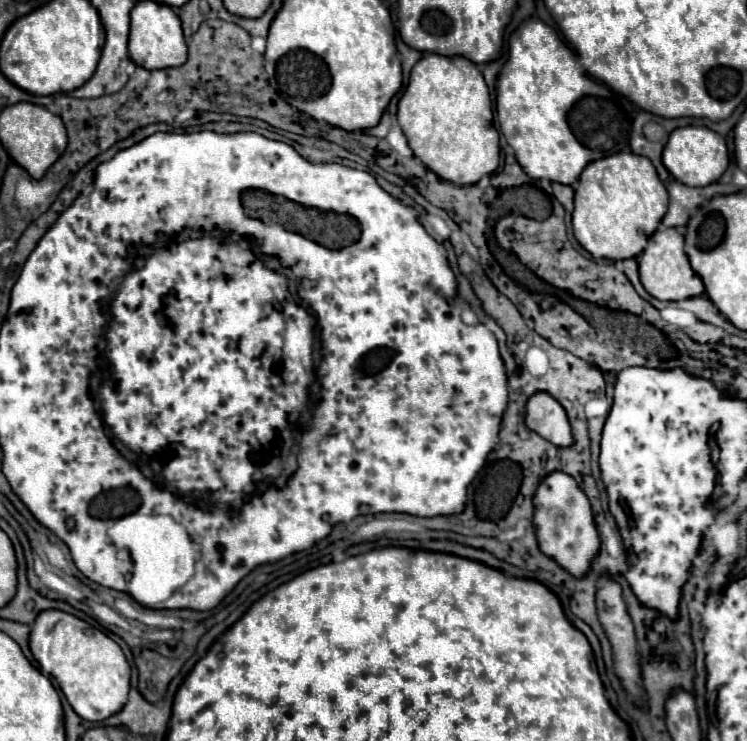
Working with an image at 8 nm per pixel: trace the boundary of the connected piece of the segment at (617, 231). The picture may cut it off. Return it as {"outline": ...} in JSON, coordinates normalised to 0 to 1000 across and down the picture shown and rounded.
{"outline":[[[829,205],[805,216],[791,219],[780,235],[775,238],[770,254],[770,283],[767,283],[767,316],[772,327],[794,345],[794,348],[815,348],[815,351],[839,351],[850,348],[863,337],[866,321],[880,310],[885,294],[893,286],[893,256],[885,248],[874,221],[863,211],[853,211],[845,205]]]}

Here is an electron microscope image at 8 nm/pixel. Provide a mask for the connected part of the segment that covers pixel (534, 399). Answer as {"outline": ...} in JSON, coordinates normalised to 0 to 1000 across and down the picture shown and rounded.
{"outline":[[[732,529],[714,532],[705,540],[703,572],[708,580],[724,586],[746,602],[762,602],[767,596],[762,567],[754,548]]]}

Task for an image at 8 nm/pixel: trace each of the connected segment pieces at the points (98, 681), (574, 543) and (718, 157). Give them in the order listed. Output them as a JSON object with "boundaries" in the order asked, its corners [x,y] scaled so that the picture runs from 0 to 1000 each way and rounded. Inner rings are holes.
{"boundaries":[[[[58,823],[41,845],[39,874],[55,904],[74,915],[90,947],[111,972],[135,974],[167,953],[175,901],[162,872],[133,848],[82,823]]],[[[740,634],[738,640],[732,640],[732,645],[727,645],[727,650],[722,650],[714,672],[714,686],[714,707],[722,742],[732,753],[743,756],[764,777],[780,780],[780,775],[786,775],[794,756],[799,753],[805,737],[788,672],[780,667],[780,661],[775,661],[775,653],[762,640]],[[762,672],[767,675],[767,680],[759,677]]],[[[920,170],[898,178],[896,192],[888,202],[888,221],[909,246],[920,251],[946,251],[952,246],[960,246],[965,235],[973,229],[976,211],[973,211],[973,197],[968,184],[963,184],[949,173]]]]}

